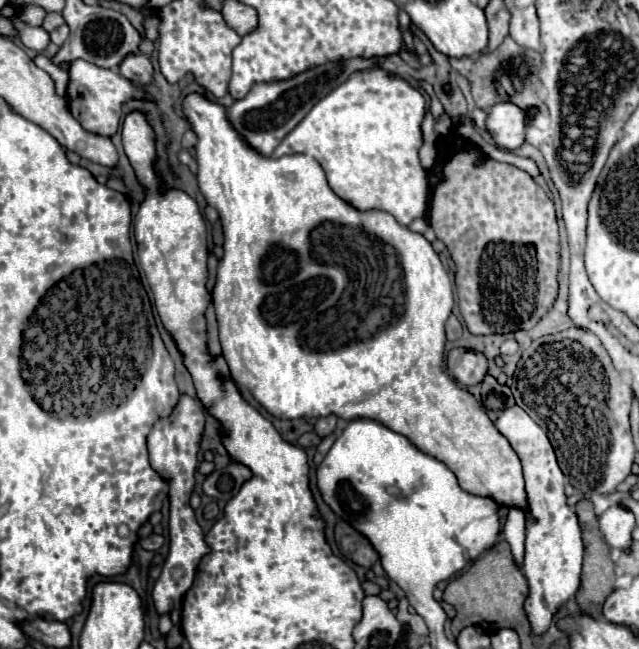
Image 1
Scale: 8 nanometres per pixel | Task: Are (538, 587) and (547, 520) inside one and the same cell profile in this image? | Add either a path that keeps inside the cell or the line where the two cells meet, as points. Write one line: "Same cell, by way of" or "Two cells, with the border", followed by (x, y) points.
Same cell, by way of (536, 586), (529, 547)

